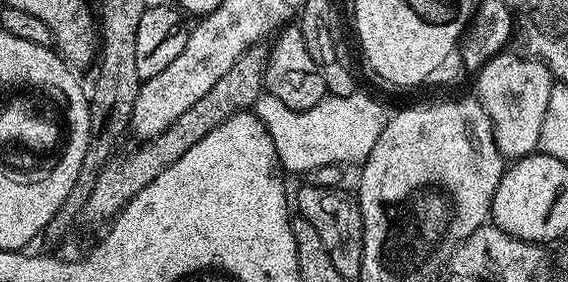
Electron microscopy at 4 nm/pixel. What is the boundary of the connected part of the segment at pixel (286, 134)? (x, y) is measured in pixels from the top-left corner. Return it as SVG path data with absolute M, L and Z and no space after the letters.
M355 93L348 97L336 97L327 94L312 109L307 111L293 111L291 107L287 111L256 111L259 121L268 129L272 137L272 145L276 145L278 162L287 172L302 171L309 173L320 165L347 165L346 163L361 164L372 153L372 145L376 145L376 137L384 129L388 118L387 112L382 112L382 107L370 95Z

